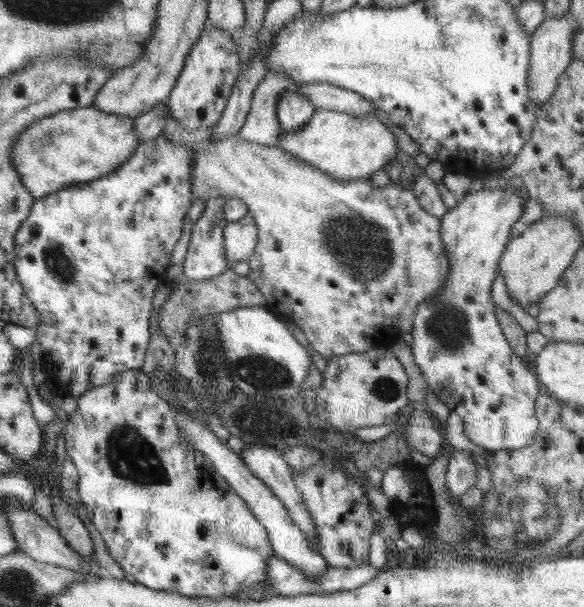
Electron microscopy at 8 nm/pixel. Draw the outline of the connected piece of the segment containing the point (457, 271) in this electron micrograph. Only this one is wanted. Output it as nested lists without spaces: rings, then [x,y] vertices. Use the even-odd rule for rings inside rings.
[[[506,186],[504,189],[499,188],[499,190],[482,190],[479,188],[469,192],[456,207],[448,210],[448,214],[442,216],[440,238],[442,244],[444,244],[444,253],[446,253],[446,259],[448,259],[448,263],[450,263],[450,269],[443,287],[437,291],[432,298],[429,298],[421,305],[418,305],[418,308],[414,313],[414,328],[412,328],[411,332],[413,337],[413,340],[410,343],[411,351],[418,368],[420,368],[420,372],[424,375],[424,378],[428,383],[430,392],[432,392],[442,404],[446,404],[449,414],[458,414],[458,416],[462,418],[466,438],[468,438],[470,442],[488,449],[490,452],[514,450],[523,446],[528,446],[533,441],[539,425],[538,419],[535,417],[535,406],[537,396],[540,396],[543,388],[531,366],[526,364],[523,358],[512,350],[507,338],[504,337],[500,323],[498,323],[498,319],[496,319],[495,302],[491,295],[493,280],[499,270],[499,262],[502,253],[504,253],[506,244],[508,244],[508,241],[512,238],[511,228],[520,219],[522,214],[524,214],[525,205],[528,200],[530,200],[530,198],[523,199],[520,196],[520,192],[516,194],[510,186]]]

